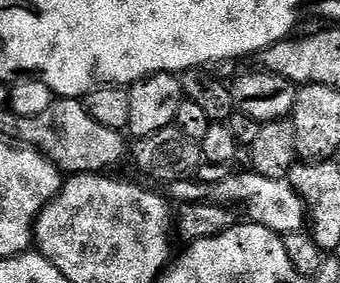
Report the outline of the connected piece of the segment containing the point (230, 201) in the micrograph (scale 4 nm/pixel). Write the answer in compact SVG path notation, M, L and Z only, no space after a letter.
M246 170L242 174L229 173L222 181L205 183L199 182L195 179L187 179L182 181L176 181L171 183L167 187L167 195L171 201L175 203L186 205L189 202L216 202L222 205L237 206L240 204L246 208L248 215L247 219L256 223L258 226L268 228L274 234L279 236L287 236L286 234L292 234L298 231L301 227L305 227L308 215L306 213L306 206L303 204L302 195L299 191L291 188L290 183L287 180L276 180L266 178L253 170Z

